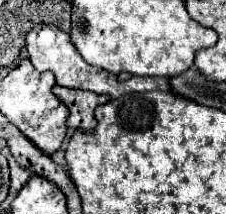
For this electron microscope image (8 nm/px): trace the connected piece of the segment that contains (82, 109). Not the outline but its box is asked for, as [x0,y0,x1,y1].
[54,85,110,131]

